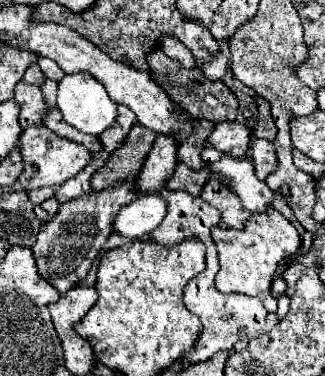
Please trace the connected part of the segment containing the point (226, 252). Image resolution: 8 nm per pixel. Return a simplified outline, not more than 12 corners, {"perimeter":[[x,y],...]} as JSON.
{"perimeter":[[278,210],[242,230],[214,226],[216,288],[262,300],[300,236]]}

